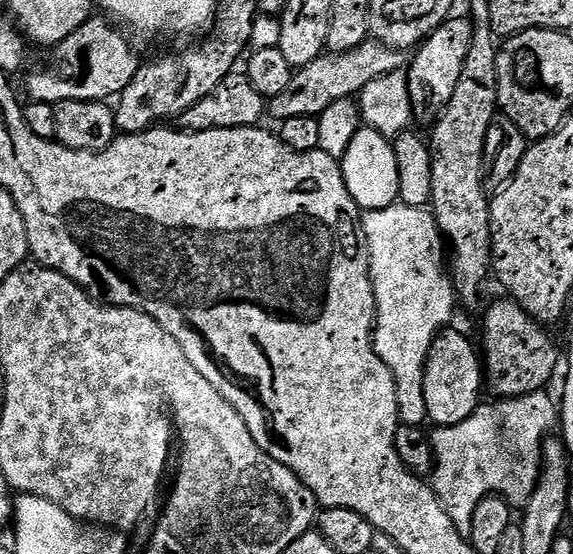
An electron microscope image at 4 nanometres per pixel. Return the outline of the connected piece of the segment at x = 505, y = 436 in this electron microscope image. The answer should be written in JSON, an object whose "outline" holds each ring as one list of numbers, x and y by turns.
{"outline":[[547,392,526,394,520,398,496,401,496,406,481,404,469,420,461,424,441,426,430,431,431,443,435,449,435,469,433,471,433,489,441,504,449,512,457,532,470,535,473,524,473,512,481,500,498,496,506,498,512,508,523,508,527,499,537,488,539,468,543,465,543,443,557,426,557,402]]}

